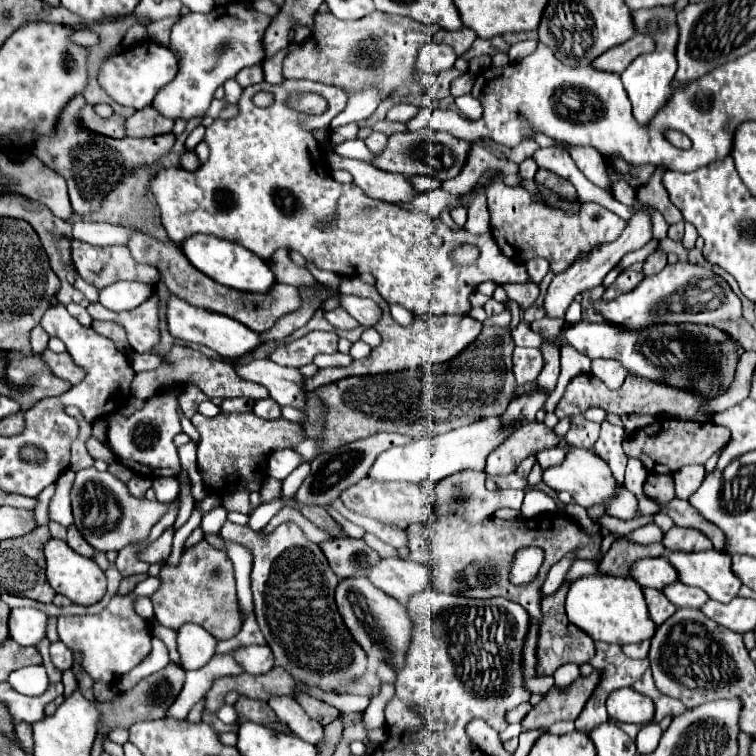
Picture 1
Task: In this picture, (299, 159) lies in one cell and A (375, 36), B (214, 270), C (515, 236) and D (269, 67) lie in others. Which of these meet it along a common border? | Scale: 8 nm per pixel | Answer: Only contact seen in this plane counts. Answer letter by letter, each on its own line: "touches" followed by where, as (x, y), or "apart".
A: touches (321, 83)
B: touches (226, 240)
C: touches (508, 258)
D: touches (272, 83)

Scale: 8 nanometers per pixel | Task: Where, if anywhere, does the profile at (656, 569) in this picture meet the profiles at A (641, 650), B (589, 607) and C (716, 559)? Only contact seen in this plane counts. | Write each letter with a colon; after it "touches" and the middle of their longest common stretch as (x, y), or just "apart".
A: apart
B: touches (636, 581)
C: touches (673, 566)

